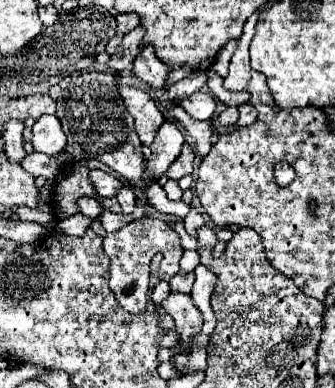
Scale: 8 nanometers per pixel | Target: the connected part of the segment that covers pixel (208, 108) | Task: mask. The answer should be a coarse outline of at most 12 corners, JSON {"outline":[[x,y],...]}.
{"outline":[[196,91],[180,105],[190,117],[206,121],[216,101],[210,93]]}

